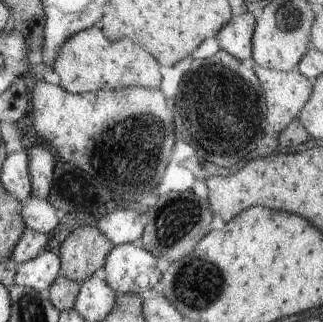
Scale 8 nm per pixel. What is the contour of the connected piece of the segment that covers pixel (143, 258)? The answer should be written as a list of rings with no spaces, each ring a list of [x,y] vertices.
[[[135,243],[112,248],[104,264],[104,282],[116,294],[141,295],[156,289],[162,277],[157,259]]]

